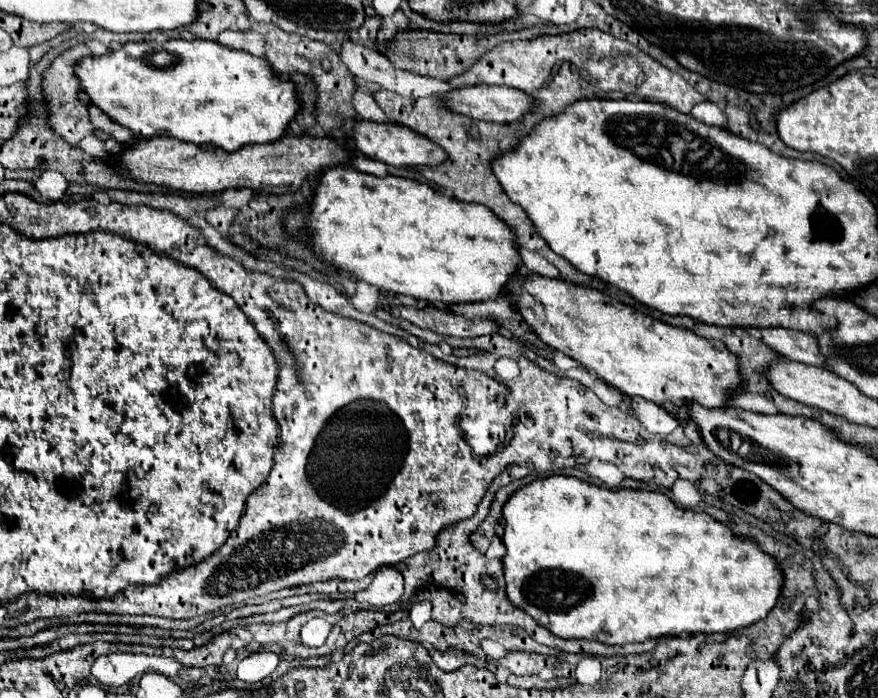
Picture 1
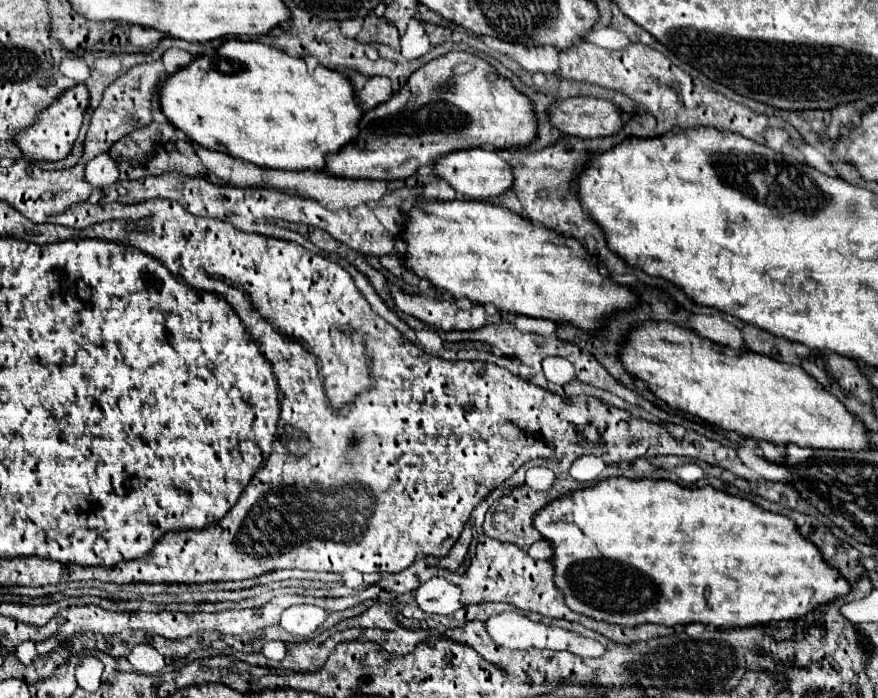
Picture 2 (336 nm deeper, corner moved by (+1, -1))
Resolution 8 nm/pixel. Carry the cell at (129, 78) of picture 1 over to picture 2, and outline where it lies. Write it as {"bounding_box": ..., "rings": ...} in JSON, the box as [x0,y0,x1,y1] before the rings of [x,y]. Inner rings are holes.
{"bounding_box":[160,40,362,172],"rings":[[[230,40],[230,42],[224,42],[218,50],[210,52],[210,54],[204,54],[200,58],[194,58],[194,62],[190,62],[186,68],[178,70],[176,74],[172,74],[170,78],[164,80],[162,88],[160,88],[160,108],[162,112],[170,118],[170,122],[182,130],[194,144],[198,146],[204,146],[208,150],[220,150],[220,152],[228,152],[230,156],[234,158],[240,158],[240,160],[246,160],[246,162],[252,162],[256,166],[262,166],[262,168],[274,168],[274,170],[310,170],[310,172],[322,172],[324,166],[326,166],[326,160],[324,156],[326,154],[334,154],[338,150],[342,150],[342,146],[346,146],[348,142],[352,142],[356,136],[358,136],[358,130],[360,130],[360,120],[362,120],[362,106],[356,104],[356,90],[350,82],[348,76],[344,76],[342,72],[338,70],[330,70],[330,68],[324,68],[322,64],[318,64],[312,74],[308,72],[308,66],[302,58],[294,58],[294,56],[288,56],[284,50],[278,50],[278,48],[272,48],[272,46],[266,46],[266,44],[260,44],[260,42],[240,42],[240,40]]]}

